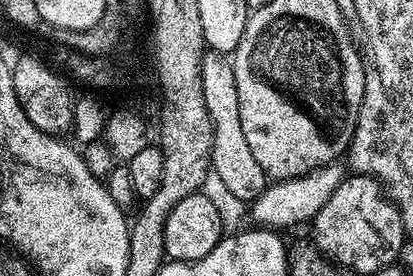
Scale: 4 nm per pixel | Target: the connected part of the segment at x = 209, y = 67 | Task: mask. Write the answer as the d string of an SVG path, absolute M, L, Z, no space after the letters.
M212 49L203 52L201 90L204 93L204 104L208 107L209 118L213 122L213 148L210 154L213 175L215 178L217 176L225 190L232 197L245 202L245 204L250 204L265 191L268 185L268 177L256 158L252 157L252 150L249 149L248 142L245 141L244 128L240 124L239 94L236 89L235 70L229 57Z

